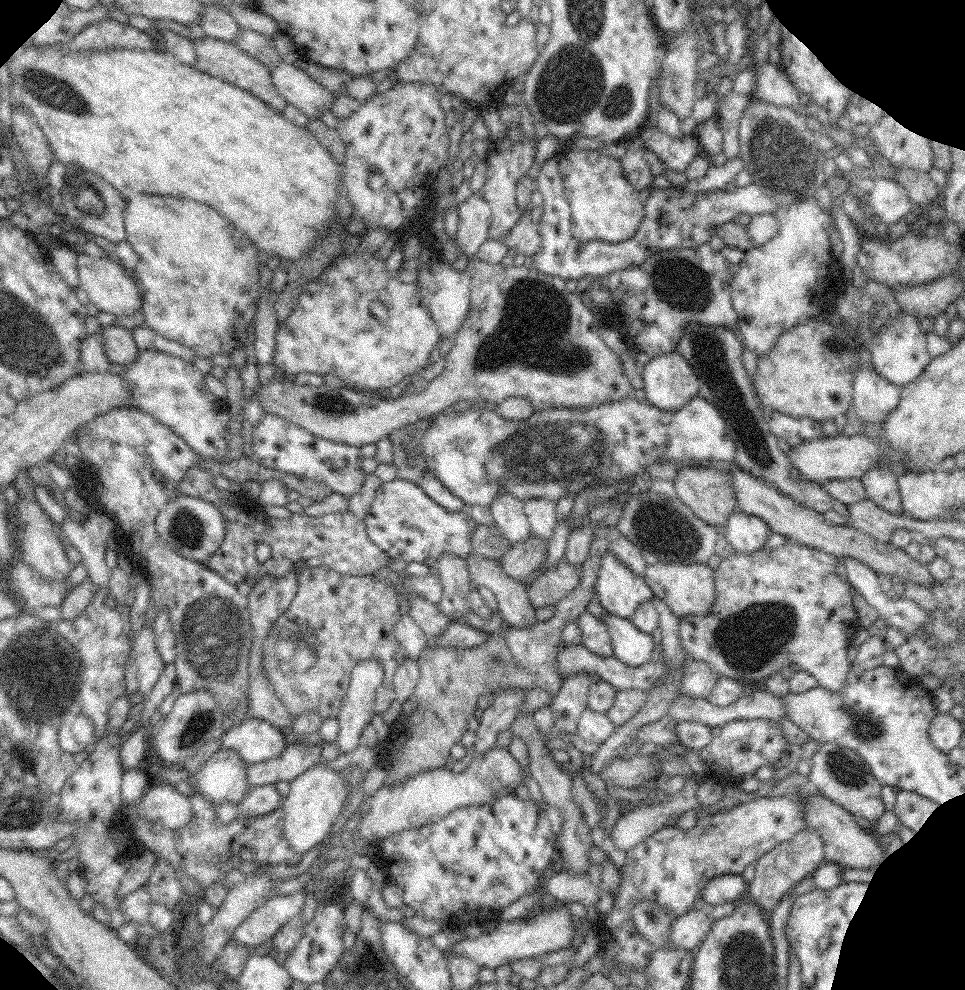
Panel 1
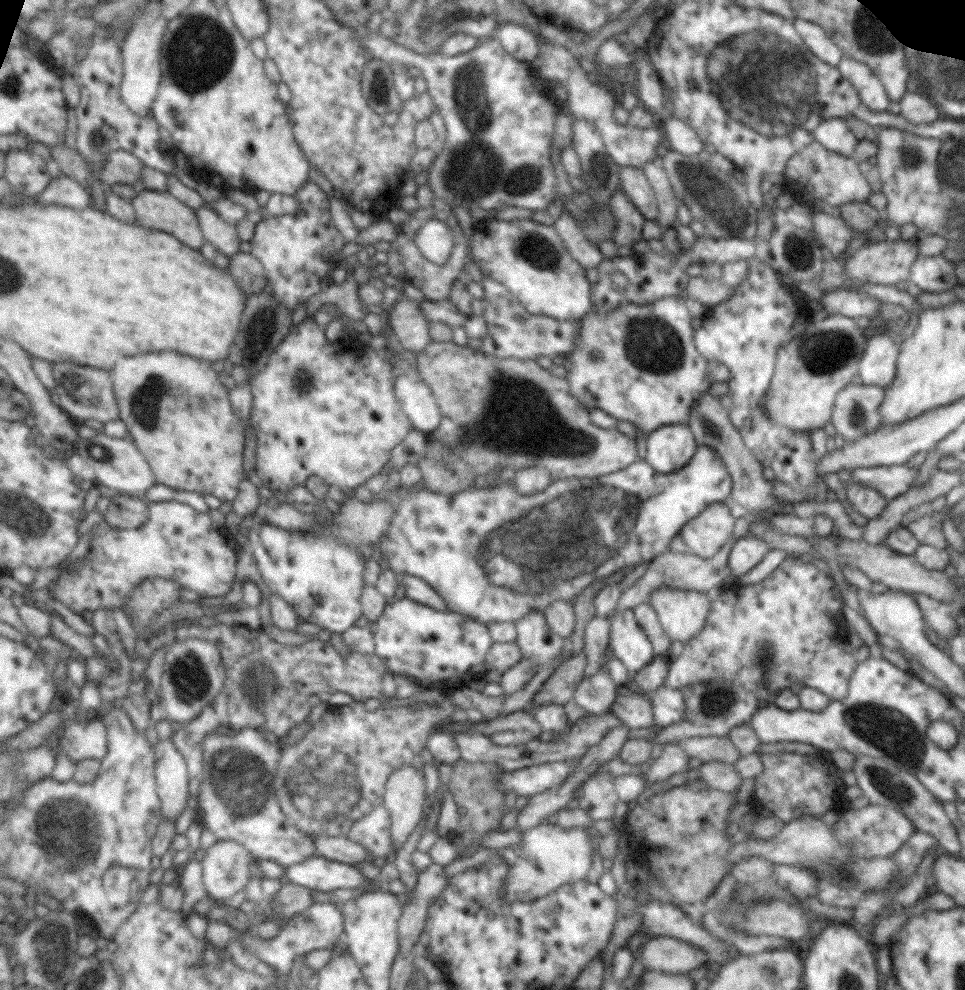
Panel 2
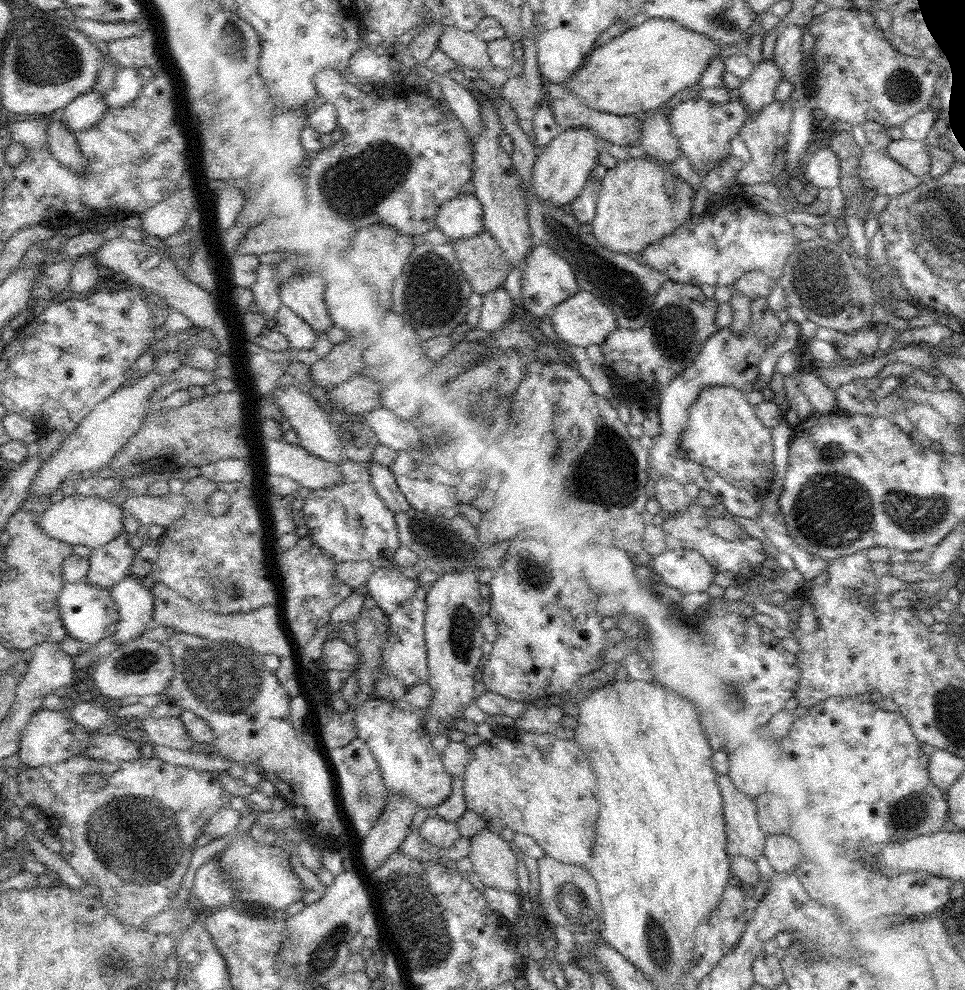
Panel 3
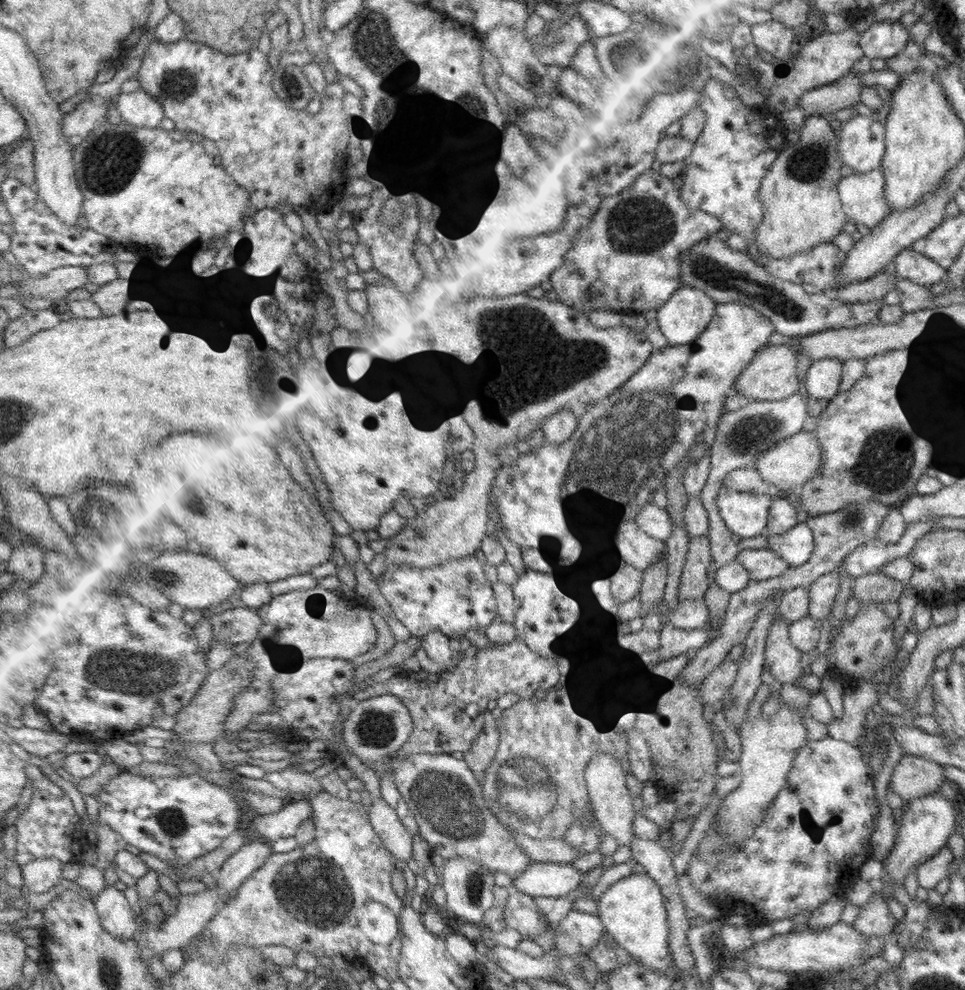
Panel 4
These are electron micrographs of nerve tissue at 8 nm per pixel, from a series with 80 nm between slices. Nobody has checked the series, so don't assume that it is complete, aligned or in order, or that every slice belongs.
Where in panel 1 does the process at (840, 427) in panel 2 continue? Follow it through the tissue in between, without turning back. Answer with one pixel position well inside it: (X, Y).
(874, 398)

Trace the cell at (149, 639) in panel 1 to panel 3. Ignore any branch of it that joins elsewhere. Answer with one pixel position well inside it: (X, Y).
(169, 732)

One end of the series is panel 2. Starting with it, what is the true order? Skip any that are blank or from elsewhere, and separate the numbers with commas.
2, 4, 1, 3

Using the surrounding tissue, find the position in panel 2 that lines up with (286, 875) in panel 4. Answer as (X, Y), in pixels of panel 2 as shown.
(49, 807)

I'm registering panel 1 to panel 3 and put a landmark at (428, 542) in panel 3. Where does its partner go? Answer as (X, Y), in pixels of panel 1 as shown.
(405, 455)

